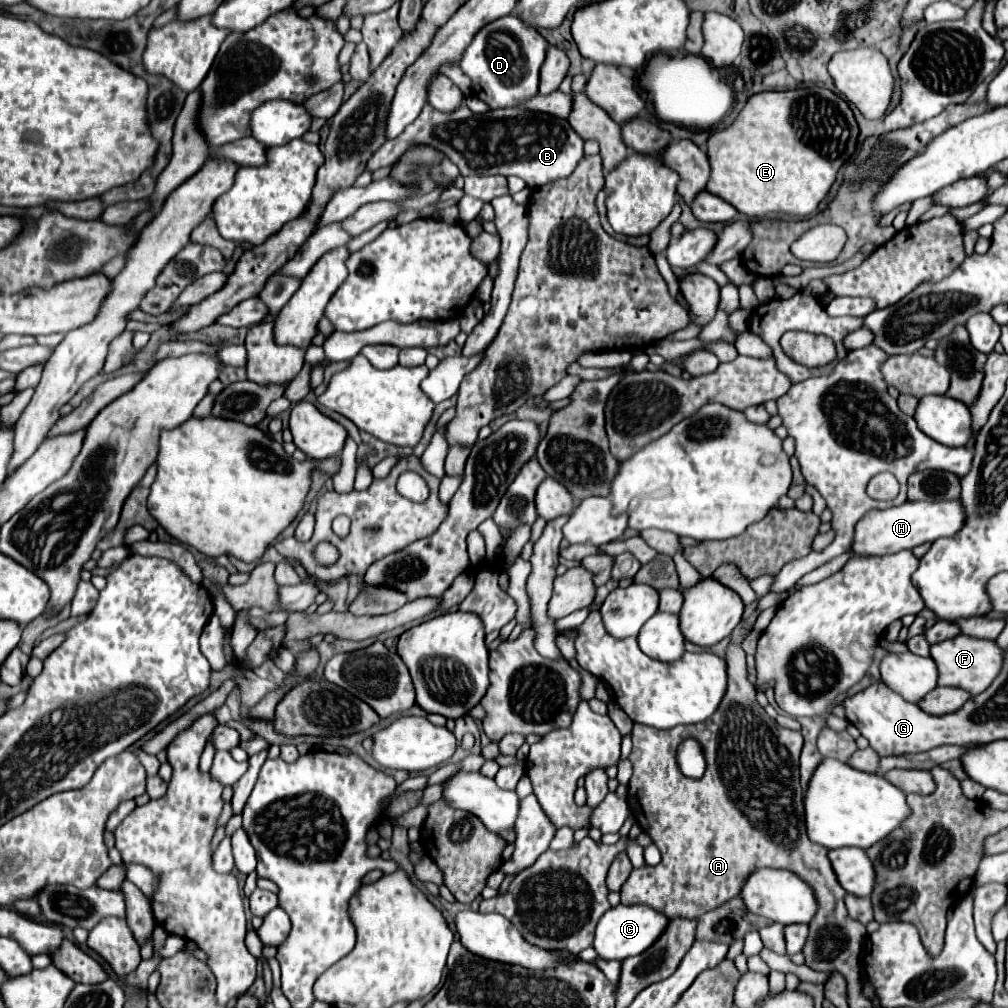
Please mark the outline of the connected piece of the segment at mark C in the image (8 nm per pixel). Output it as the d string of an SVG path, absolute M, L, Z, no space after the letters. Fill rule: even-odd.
M618 904L600 918L596 936L594 936L594 950L604 960L624 960L628 956L636 956L636 954L644 952L662 934L666 924L668 924L668 918L650 906Z

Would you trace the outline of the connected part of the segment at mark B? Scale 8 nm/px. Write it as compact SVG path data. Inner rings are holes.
M426 104L420 116L398 138L386 140L374 152L366 164L366 170L374 172L378 168L392 166L410 144L430 144L442 150L460 168L462 176L518 176L530 188L538 188L558 178L570 176L584 156L584 140L574 132L568 120L558 116L524 108L502 108L488 110L486 118L448 118L446 112L438 112L434 106ZM474 128L476 134L472 134Z

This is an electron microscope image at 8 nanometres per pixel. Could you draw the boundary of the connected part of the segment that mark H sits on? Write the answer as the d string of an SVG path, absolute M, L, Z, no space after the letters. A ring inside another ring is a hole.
M906 500L902 506L868 512L856 524L852 550L856 554L872 554L872 556L894 554L898 550L912 550L914 546L920 546L924 542L934 542L938 538L948 538L958 534L964 522L966 522L966 514L960 500L934 500L934 502Z

